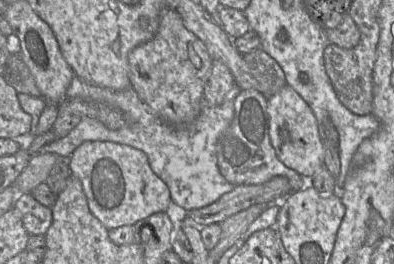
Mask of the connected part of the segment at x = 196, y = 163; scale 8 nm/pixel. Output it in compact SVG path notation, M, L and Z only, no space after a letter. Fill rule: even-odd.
M78 76L73 77L66 91L66 98L81 98L98 105L107 105L122 112L126 124L120 129L109 129L95 118L84 117L65 137L45 145L41 153L55 153L70 158L72 153L86 141L109 141L124 144L143 151L152 171L167 185L173 203L186 211L203 208L232 191L235 185L221 174L217 164L216 144L220 135L234 118L234 100L241 89L236 84L227 93L223 103L203 107L190 123L174 126L164 122L144 103L132 85L124 90L113 90L90 84Z

